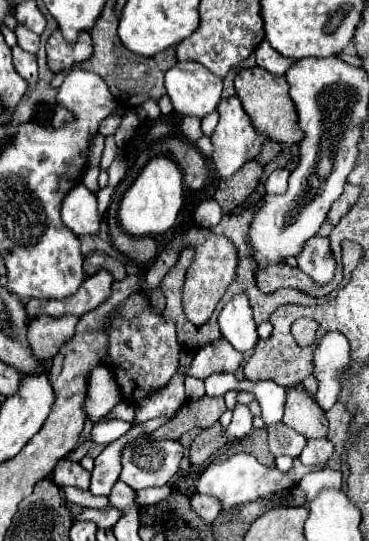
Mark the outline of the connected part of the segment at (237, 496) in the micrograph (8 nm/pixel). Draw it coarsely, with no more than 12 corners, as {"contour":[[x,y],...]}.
{"contour":[[234,454],[200,476],[196,492],[222,512],[292,488],[314,468],[294,460],[286,480],[250,454]]}

